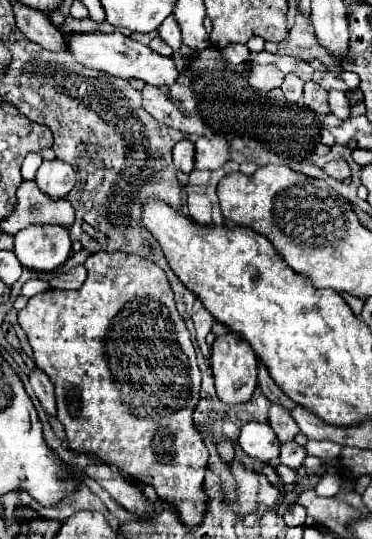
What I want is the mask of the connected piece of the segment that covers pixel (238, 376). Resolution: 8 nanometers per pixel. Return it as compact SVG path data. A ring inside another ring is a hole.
M227 332L223 336L217 336L213 342L211 352L211 370L215 376L215 390L217 396L227 404L241 404L247 402L257 386L257 356L253 348L245 340L241 340L237 334Z

